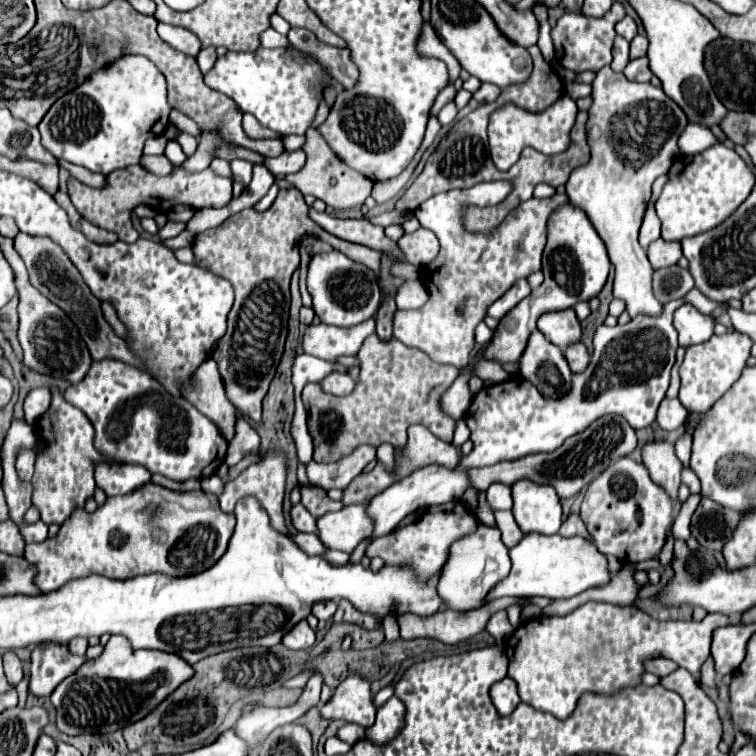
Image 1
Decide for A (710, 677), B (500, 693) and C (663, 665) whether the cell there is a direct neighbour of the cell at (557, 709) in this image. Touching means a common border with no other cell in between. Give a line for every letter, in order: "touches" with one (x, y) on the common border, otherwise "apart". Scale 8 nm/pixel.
A: touches (701, 668)
B: touches (516, 686)
C: touches (658, 656)

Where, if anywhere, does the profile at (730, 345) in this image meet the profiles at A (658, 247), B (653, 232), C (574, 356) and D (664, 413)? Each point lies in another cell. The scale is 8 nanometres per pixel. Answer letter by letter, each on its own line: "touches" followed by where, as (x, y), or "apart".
A: apart
B: apart
C: apart
D: touches (683, 405)

